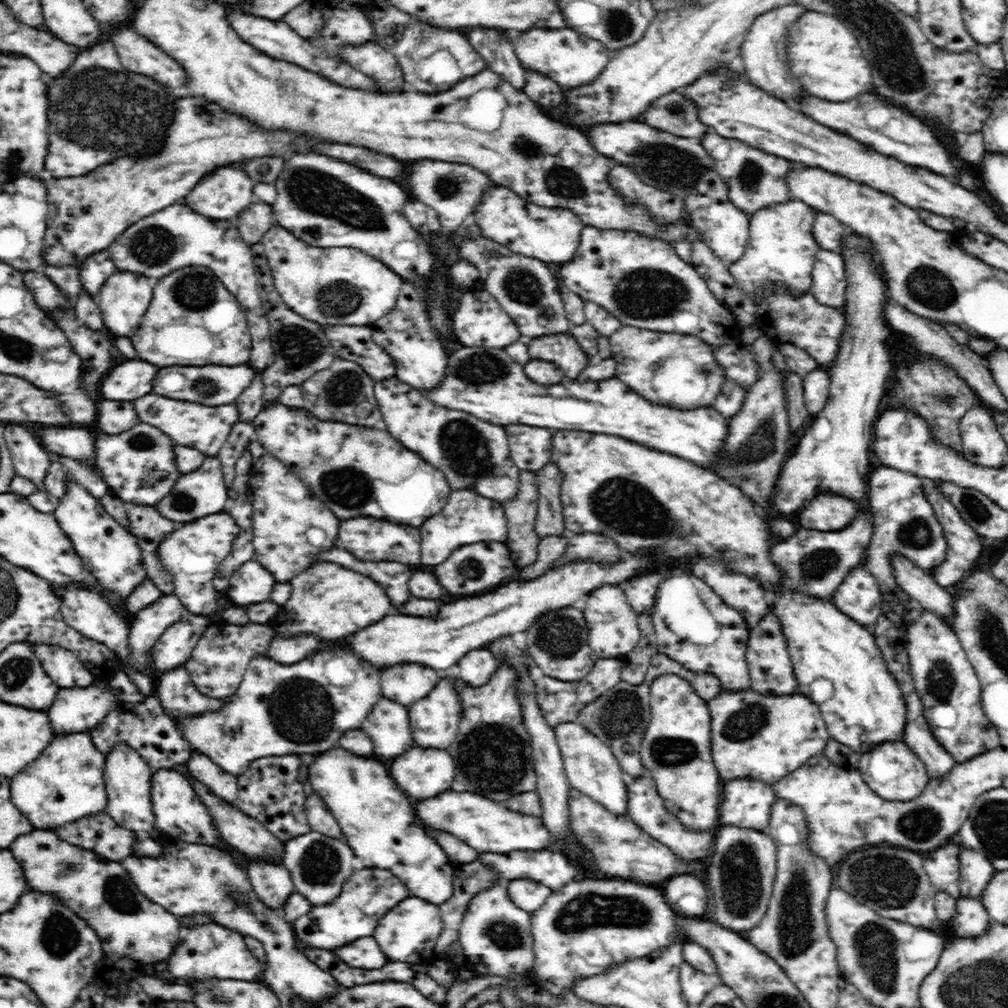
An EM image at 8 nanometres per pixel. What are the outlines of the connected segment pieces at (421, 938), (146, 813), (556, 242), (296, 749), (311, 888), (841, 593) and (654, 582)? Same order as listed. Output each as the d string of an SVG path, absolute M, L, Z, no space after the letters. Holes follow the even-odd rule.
M408 896L394 905L378 924L374 938L382 948L386 948L386 956L390 960L402 960L402 962L412 962L412 964L422 964L434 957L434 945L439 939L443 929L442 918L440 918L440 907L422 900L420 897ZM428 958L428 960L420 960Z
M127 744L114 746L110 752L105 754L104 781L107 787L108 805L104 812L118 826L136 832L140 836L147 835L157 828L153 812L153 794L151 794L154 770L136 750L130 748Z
M495 185L486 188L481 204L470 221L480 225L482 237L498 241L522 256L534 257L546 263L568 263L581 244L583 222L569 209L536 206L515 194L508 187Z
M348 648L318 652L289 665L254 656L236 692L218 711L172 721L193 749L238 777L257 758L316 754L338 746L345 732L360 729L380 698L380 670Z
M314 829L288 840L283 849L282 863L292 875L294 892L302 893L314 907L333 901L358 866L353 849L344 840L337 840Z
M863 565L849 572L830 600L843 613L868 629L872 629L882 614L882 593L878 580Z
M648 574L640 576L638 580L630 580L630 584L622 584L622 590L626 592L626 598L634 612L650 613L654 609L660 582L660 574Z

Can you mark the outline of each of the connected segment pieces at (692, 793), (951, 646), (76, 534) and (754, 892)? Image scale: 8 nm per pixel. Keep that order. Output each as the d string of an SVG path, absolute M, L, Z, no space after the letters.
M675 674L656 676L649 690L651 718L639 753L666 811L688 830L701 832L718 822L723 782L711 755L711 716L707 702Z
M922 608L918 618L906 624L906 650L914 688L922 701L926 721L946 751L957 762L963 763L996 748L1000 741L996 727L982 708L982 687L977 672L950 627L932 610Z
M67 472L64 495L52 513L86 567L90 568L90 573L106 591L114 591L118 596L127 597L134 587L146 580L147 570L142 562L137 537L108 514L100 500L90 496L85 488L74 481L73 476L67 476Z
M720 826L714 838L714 854L708 866L708 884L716 898L716 922L728 930L751 930L768 912L777 873L777 847L766 831Z

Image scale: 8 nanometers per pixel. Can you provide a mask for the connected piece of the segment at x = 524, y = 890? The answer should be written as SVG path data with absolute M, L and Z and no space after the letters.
M516 879L505 882L510 899L518 908L522 908L533 914L538 911L546 899L553 893L551 888L542 886L540 883L530 882L530 879Z

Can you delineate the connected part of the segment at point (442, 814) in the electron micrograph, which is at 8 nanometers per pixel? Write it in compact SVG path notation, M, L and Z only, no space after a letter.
M446 792L446 796L438 796L438 800L424 800L422 804L418 804L415 814L422 824L428 824L424 826L427 830L444 829L454 832L452 835L479 854L540 850L553 844L550 831L546 830L542 818L512 812L502 806L502 802L482 798L474 792Z

